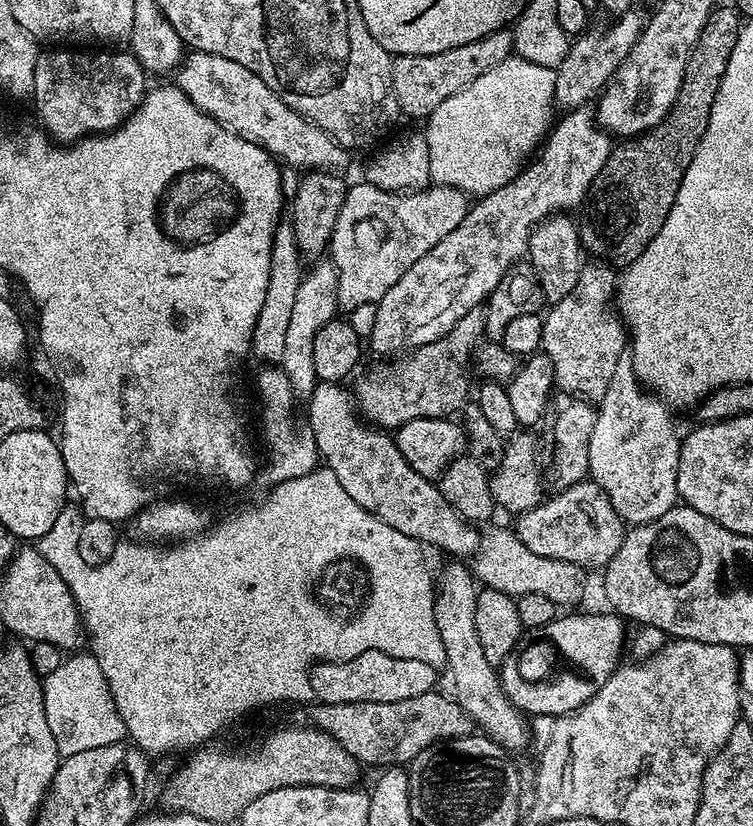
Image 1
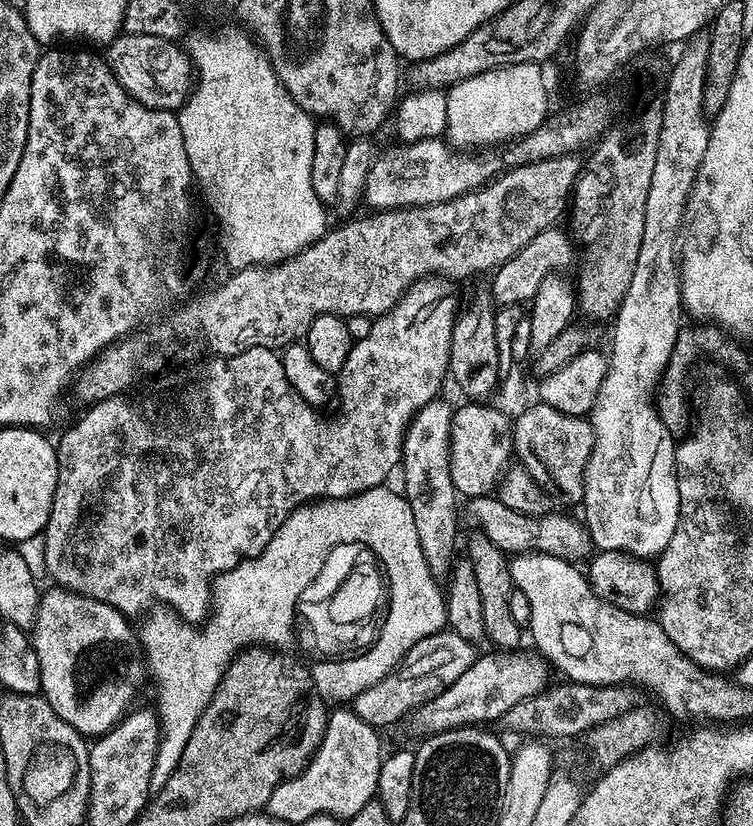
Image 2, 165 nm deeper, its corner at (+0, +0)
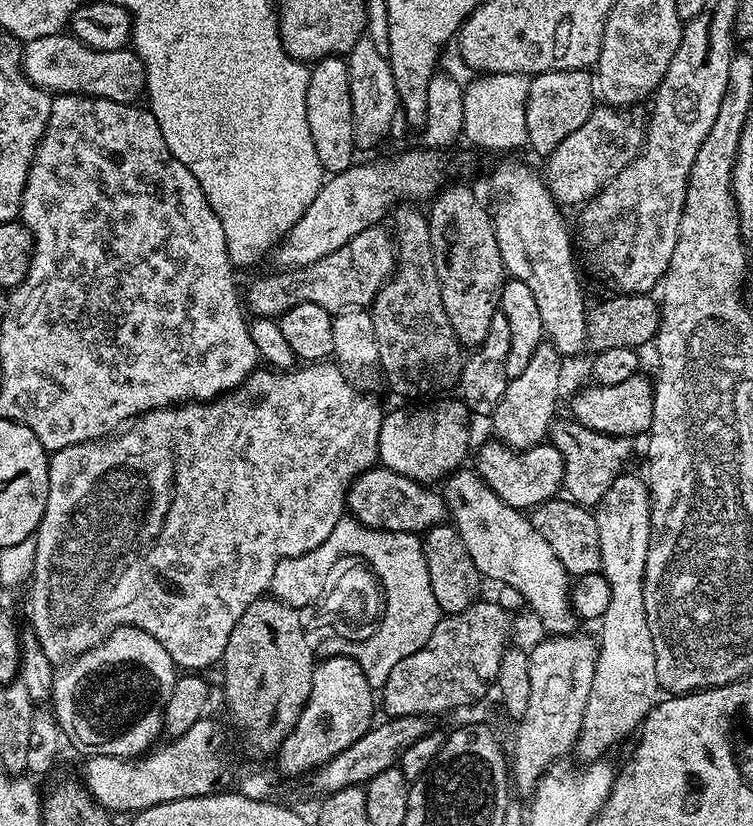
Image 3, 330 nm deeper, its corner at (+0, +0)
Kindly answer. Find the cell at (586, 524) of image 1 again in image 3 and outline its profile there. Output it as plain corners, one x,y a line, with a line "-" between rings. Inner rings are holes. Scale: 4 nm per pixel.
373,466
361,476
352,481
348,487
346,508
359,524
366,528
383,528
385,532
411,532
423,534
436,524
445,523
449,515
448,505
444,503
444,497
439,491
431,492
431,487
425,486
421,481
411,480
402,474
392,472
383,466

